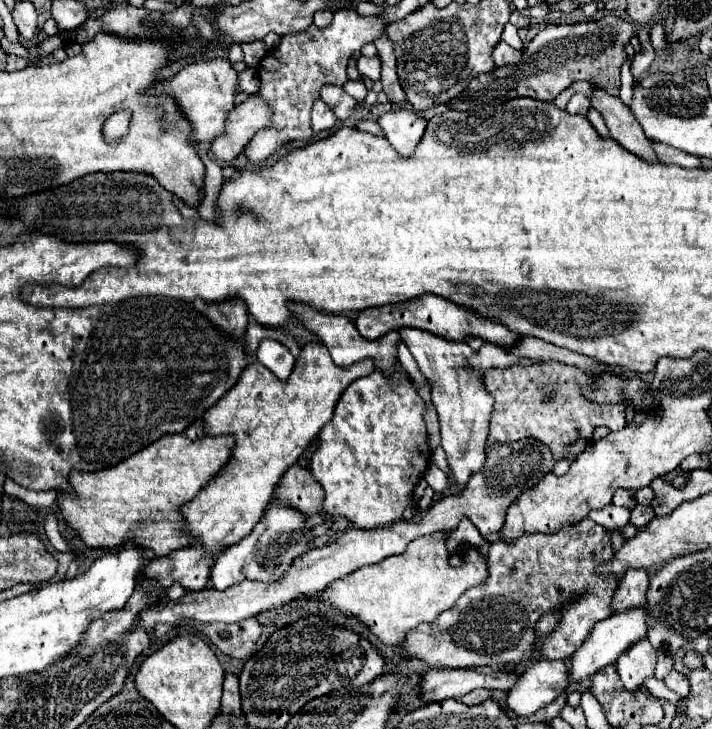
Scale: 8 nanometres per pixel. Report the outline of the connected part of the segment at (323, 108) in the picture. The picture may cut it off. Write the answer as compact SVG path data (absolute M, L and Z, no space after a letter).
M318 99L312 107L312 129L318 131L328 131L336 125L336 117L334 113L328 109L328 105L324 105L322 99Z

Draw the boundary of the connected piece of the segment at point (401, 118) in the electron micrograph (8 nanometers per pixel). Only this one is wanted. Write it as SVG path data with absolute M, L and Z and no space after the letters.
M390 111L378 119L378 125L384 131L384 137L390 145L404 157L410 157L424 135L426 119L414 111Z

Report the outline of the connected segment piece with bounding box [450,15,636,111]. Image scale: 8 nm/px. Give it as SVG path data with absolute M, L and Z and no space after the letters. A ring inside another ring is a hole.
M608 15L598 21L576 23L576 25L548 25L542 29L524 49L524 59L520 65L498 67L486 75L472 79L470 89L460 95L460 99L450 101L450 109L460 111L480 111L490 105L500 105L514 97L530 97L538 101L554 101L564 89L574 81L590 81L618 95L620 91L620 67L626 61L624 47L636 35L636 27L618 15Z

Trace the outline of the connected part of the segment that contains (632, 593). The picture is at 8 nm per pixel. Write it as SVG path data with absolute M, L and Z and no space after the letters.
M628 569L612 597L612 613L622 613L632 607L644 607L646 589L648 589L648 573L642 569L640 571Z

